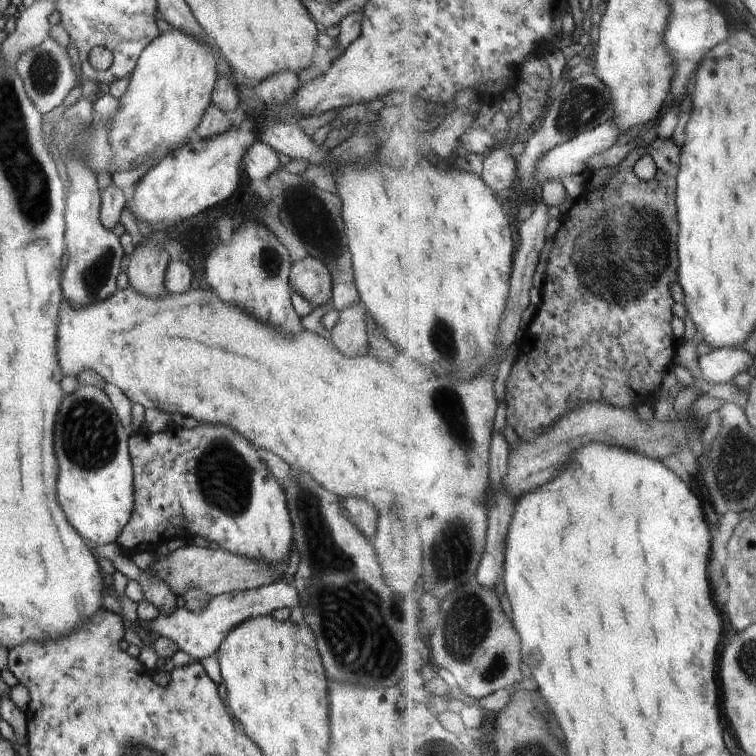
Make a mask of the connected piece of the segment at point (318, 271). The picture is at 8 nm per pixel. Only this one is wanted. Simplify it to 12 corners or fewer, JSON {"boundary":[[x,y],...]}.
{"boundary":[[311,255],[291,264],[289,284],[315,307],[333,298],[329,269]]}

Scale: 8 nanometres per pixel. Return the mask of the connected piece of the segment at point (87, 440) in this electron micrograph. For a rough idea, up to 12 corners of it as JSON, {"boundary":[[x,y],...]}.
{"boundary":[[83,383],[54,422],[56,500],[91,547],[134,509],[108,396]]}

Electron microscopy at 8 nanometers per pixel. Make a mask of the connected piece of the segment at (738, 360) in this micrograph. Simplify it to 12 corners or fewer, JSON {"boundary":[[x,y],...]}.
{"boundary":[[738,347],[715,349],[701,370],[712,383],[732,383],[754,356]]}

